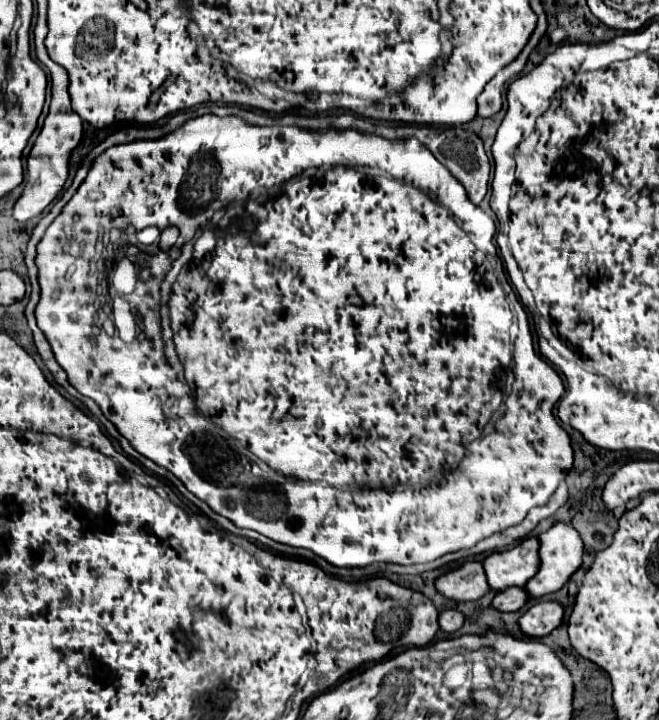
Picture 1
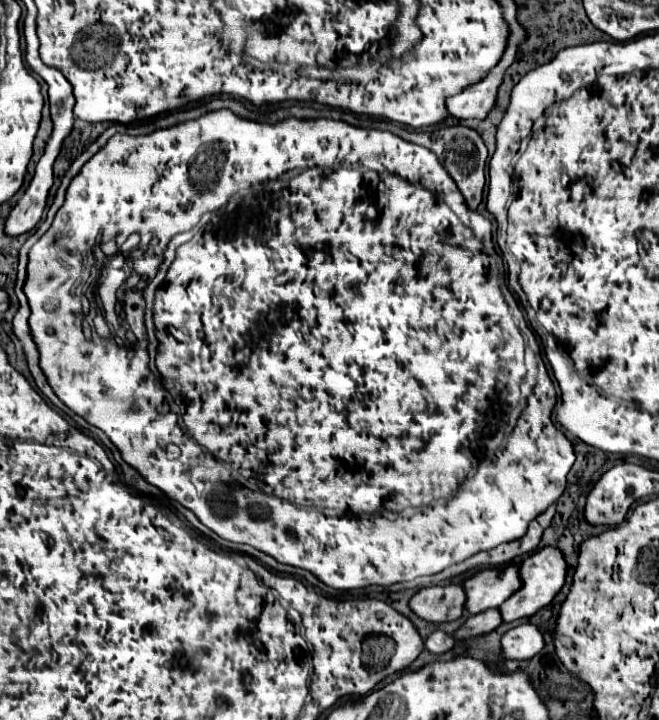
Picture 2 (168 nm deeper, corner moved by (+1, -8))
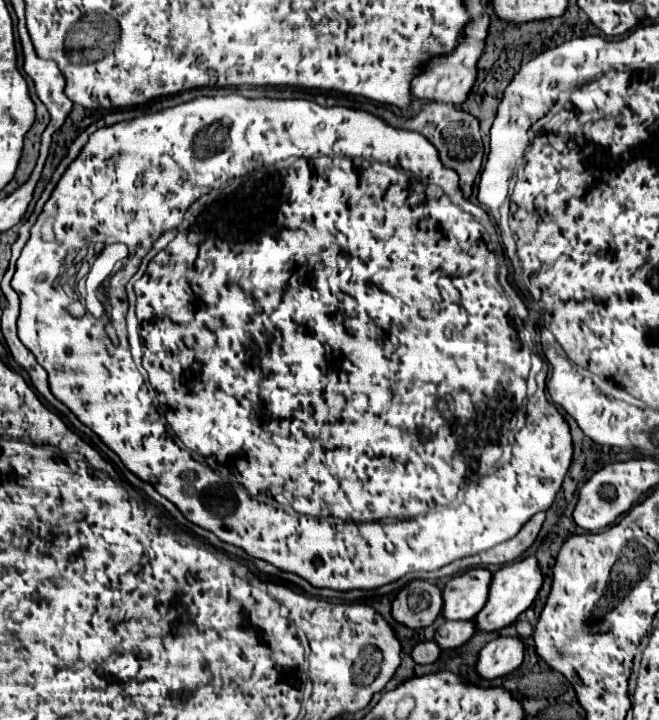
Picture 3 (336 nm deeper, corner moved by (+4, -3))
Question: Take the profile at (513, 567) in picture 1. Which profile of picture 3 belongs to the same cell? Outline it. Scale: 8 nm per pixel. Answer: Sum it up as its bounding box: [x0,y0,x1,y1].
[443,568,491,620]

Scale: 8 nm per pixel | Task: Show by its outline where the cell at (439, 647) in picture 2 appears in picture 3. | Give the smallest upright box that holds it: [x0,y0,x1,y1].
[411,640,441,666]

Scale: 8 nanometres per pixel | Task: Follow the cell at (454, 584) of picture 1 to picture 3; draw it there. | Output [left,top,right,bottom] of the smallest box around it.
[391,580,443,628]

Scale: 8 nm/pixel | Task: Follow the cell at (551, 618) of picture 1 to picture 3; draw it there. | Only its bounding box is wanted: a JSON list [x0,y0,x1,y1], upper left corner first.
[475,638,523,680]

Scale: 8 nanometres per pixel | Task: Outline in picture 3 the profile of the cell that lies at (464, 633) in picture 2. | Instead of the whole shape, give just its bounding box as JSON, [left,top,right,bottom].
[433,620,475,650]

